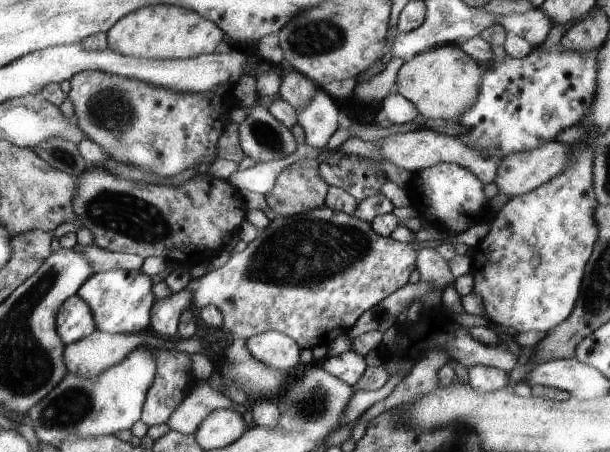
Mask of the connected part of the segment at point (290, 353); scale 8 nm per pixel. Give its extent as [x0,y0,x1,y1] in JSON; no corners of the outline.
[245,331,299,371]

